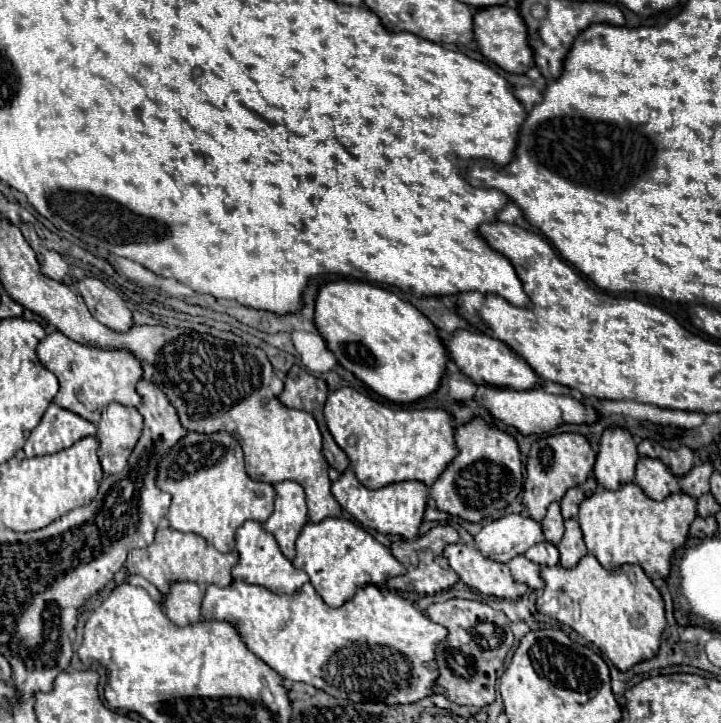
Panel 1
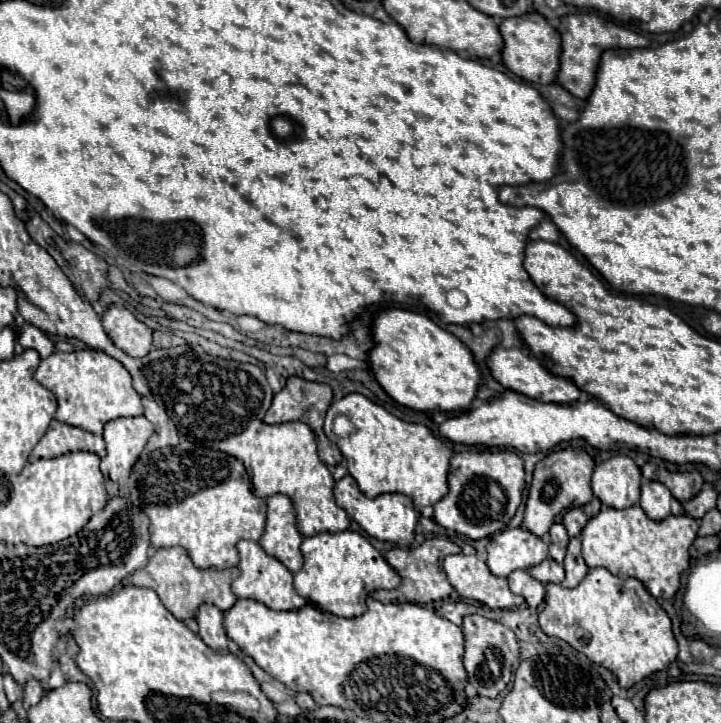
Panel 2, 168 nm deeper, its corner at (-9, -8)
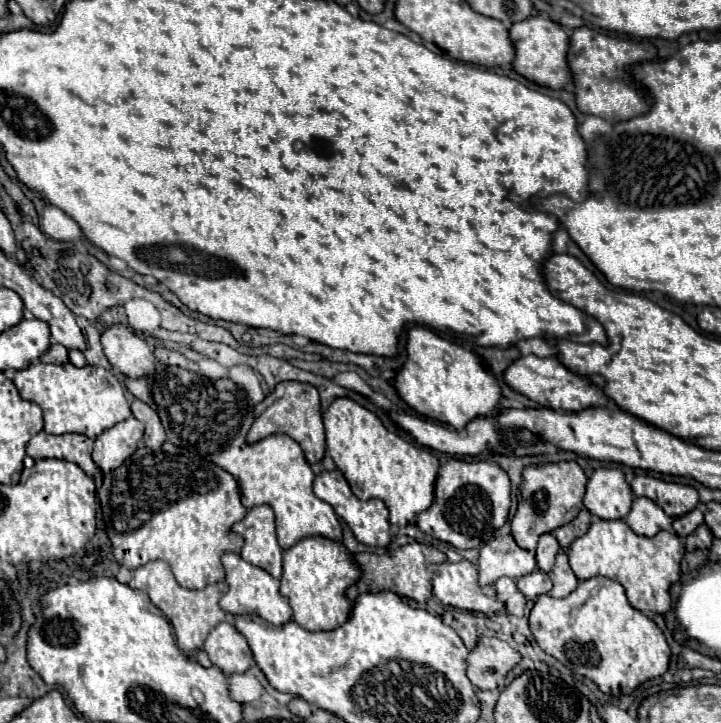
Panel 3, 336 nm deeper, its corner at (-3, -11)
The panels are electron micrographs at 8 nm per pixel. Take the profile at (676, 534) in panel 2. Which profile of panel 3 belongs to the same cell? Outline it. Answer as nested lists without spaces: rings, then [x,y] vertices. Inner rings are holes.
[[[594,520],[588,532],[572,542],[568,558],[578,580],[598,574],[618,580],[636,610],[666,614],[672,606],[670,586],[680,580],[680,560],[684,552],[684,538],[676,536],[676,532],[660,530],[656,536],[648,538],[638,536],[624,520]]]

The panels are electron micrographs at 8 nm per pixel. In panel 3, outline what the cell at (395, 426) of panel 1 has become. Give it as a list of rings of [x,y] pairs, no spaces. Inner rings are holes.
[[[336,398],[324,412],[326,448],[358,498],[380,498],[390,510],[390,524],[410,524],[434,500],[438,458],[422,446],[390,432],[380,418],[350,398]]]

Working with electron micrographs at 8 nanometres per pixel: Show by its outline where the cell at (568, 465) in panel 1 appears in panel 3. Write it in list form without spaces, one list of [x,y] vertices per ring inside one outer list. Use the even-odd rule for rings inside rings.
[[[556,462],[556,464],[532,464],[526,466],[520,482],[520,494],[518,494],[518,510],[512,518],[512,536],[516,544],[524,550],[534,552],[538,538],[544,532],[552,532],[554,528],[574,520],[582,508],[582,498],[586,492],[586,474],[584,470],[574,462]]]

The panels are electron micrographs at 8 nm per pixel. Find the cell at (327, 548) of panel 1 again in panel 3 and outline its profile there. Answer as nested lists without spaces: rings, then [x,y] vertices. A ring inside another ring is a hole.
[[[306,536],[284,550],[280,592],[290,600],[294,620],[306,630],[334,630],[342,626],[350,618],[352,610],[346,590],[358,580],[360,568],[356,568],[356,560],[352,560],[352,554],[342,542],[334,542],[324,536]]]

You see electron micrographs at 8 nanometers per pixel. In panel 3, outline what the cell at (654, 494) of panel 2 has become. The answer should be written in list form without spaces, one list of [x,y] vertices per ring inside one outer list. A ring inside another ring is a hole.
[[[644,496],[634,498],[626,522],[640,536],[654,536],[658,530],[672,530],[672,518],[654,500]]]

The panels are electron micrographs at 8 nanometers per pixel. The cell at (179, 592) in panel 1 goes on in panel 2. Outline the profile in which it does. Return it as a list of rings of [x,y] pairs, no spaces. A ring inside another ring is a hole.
[[[202,605],[198,611],[198,627],[200,627],[200,639],[214,649],[216,653],[230,653],[230,639],[224,631],[222,623],[222,611],[214,605]]]

